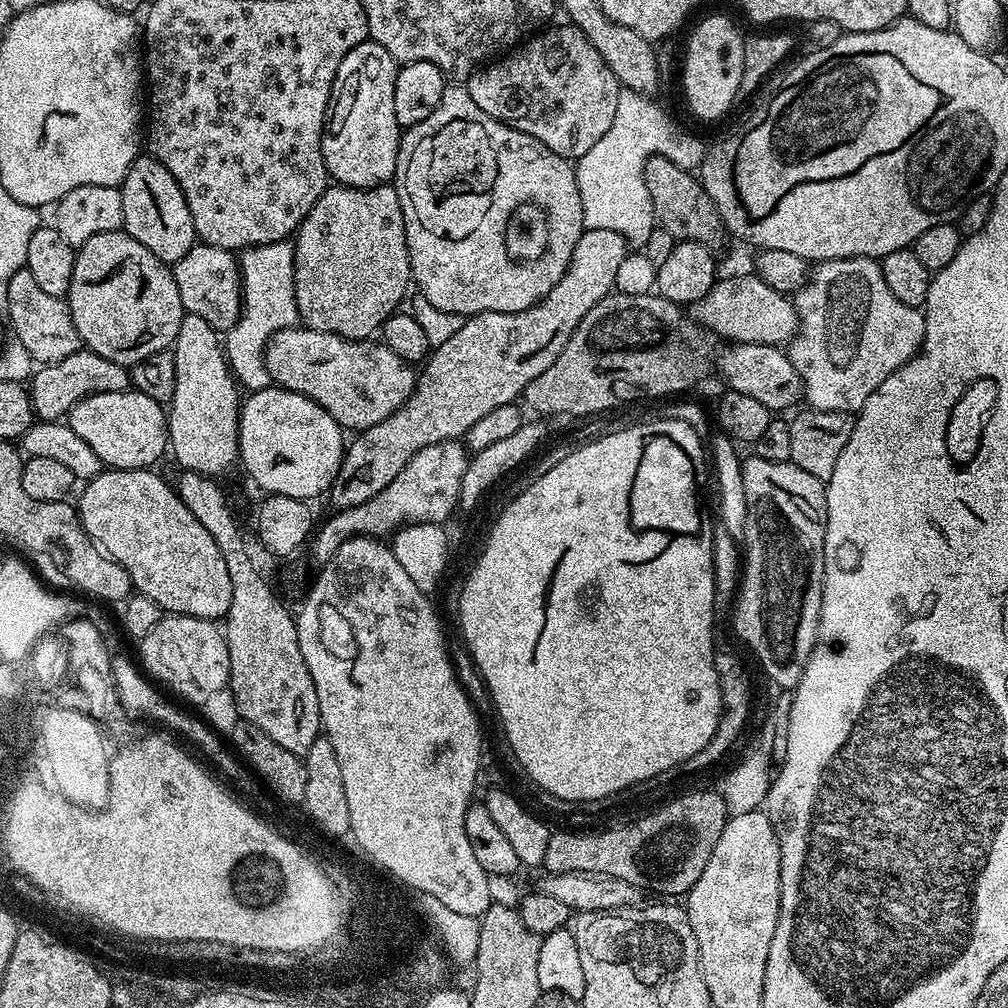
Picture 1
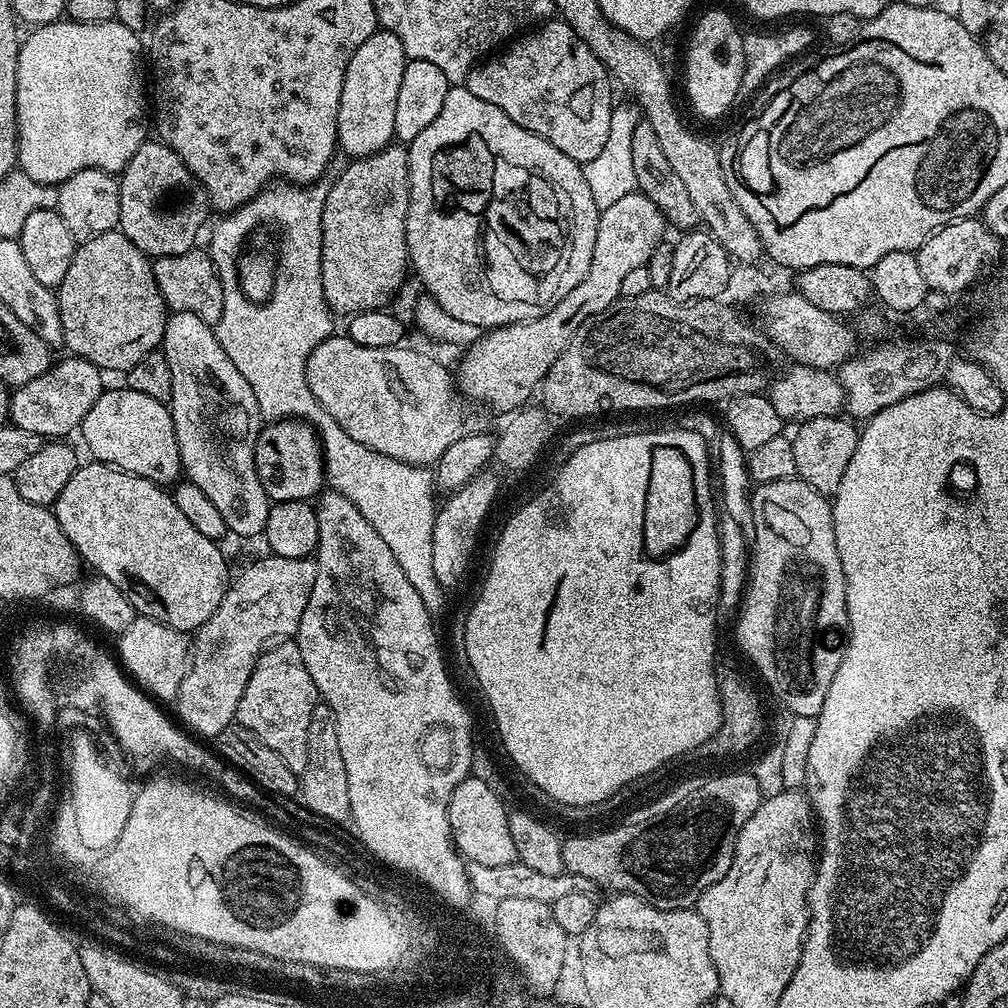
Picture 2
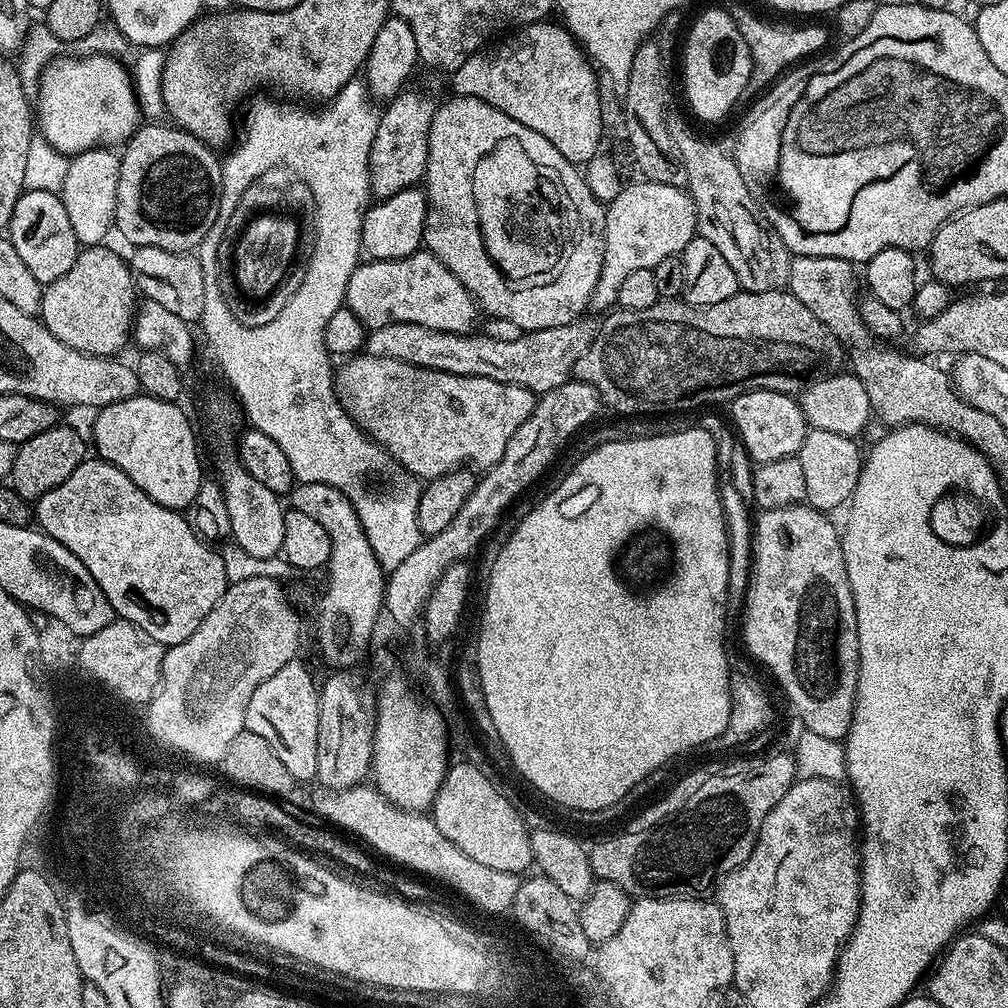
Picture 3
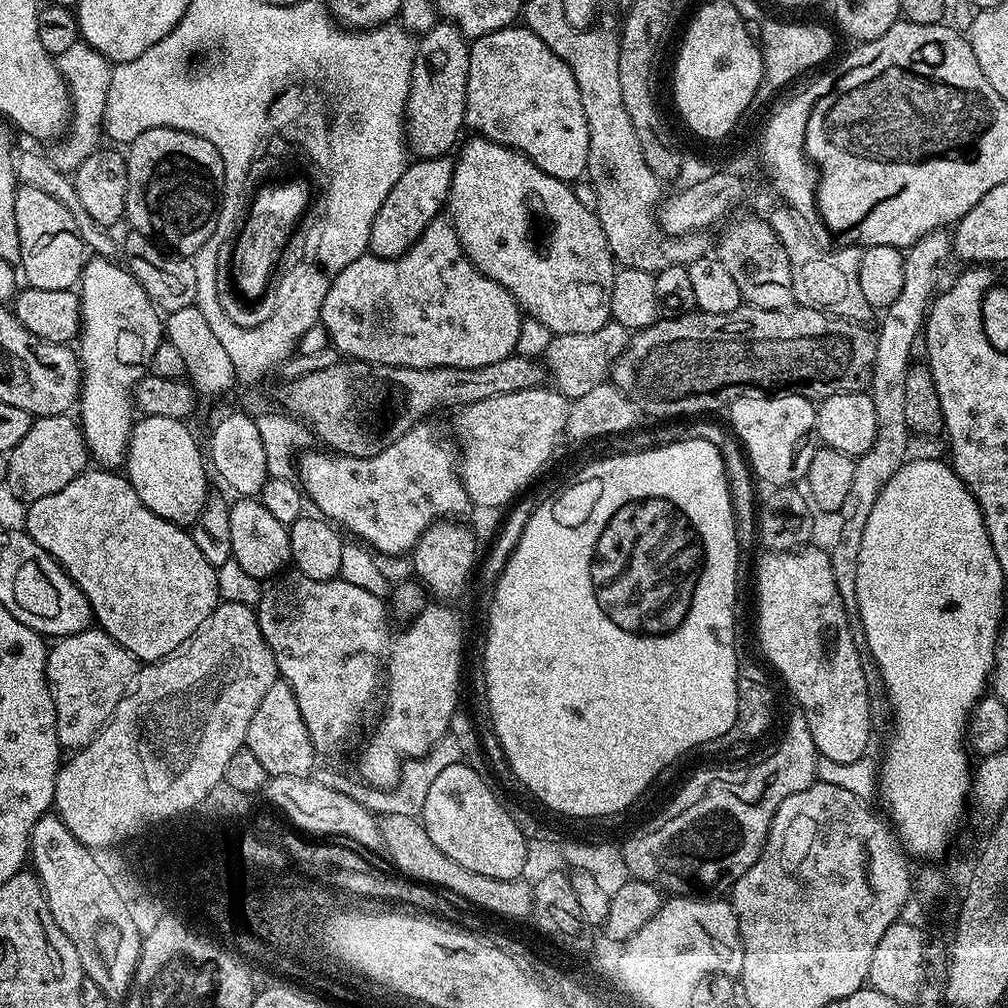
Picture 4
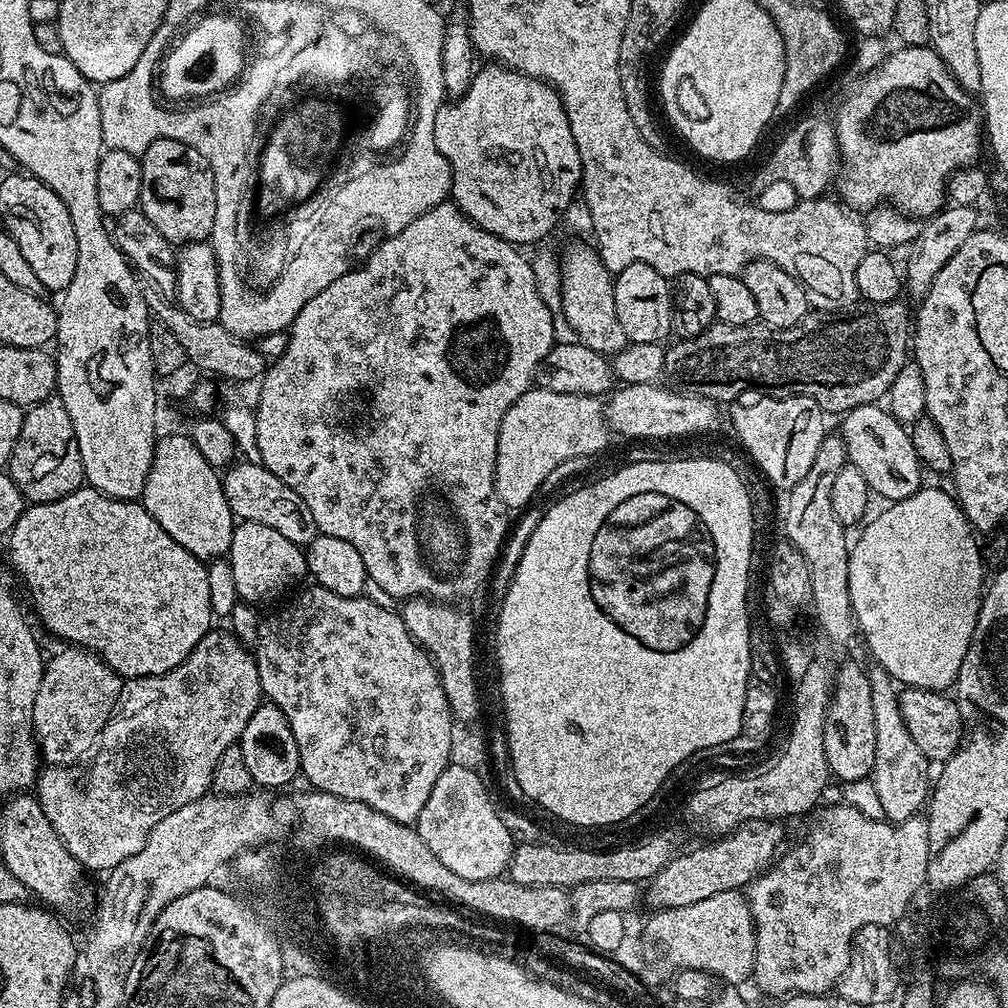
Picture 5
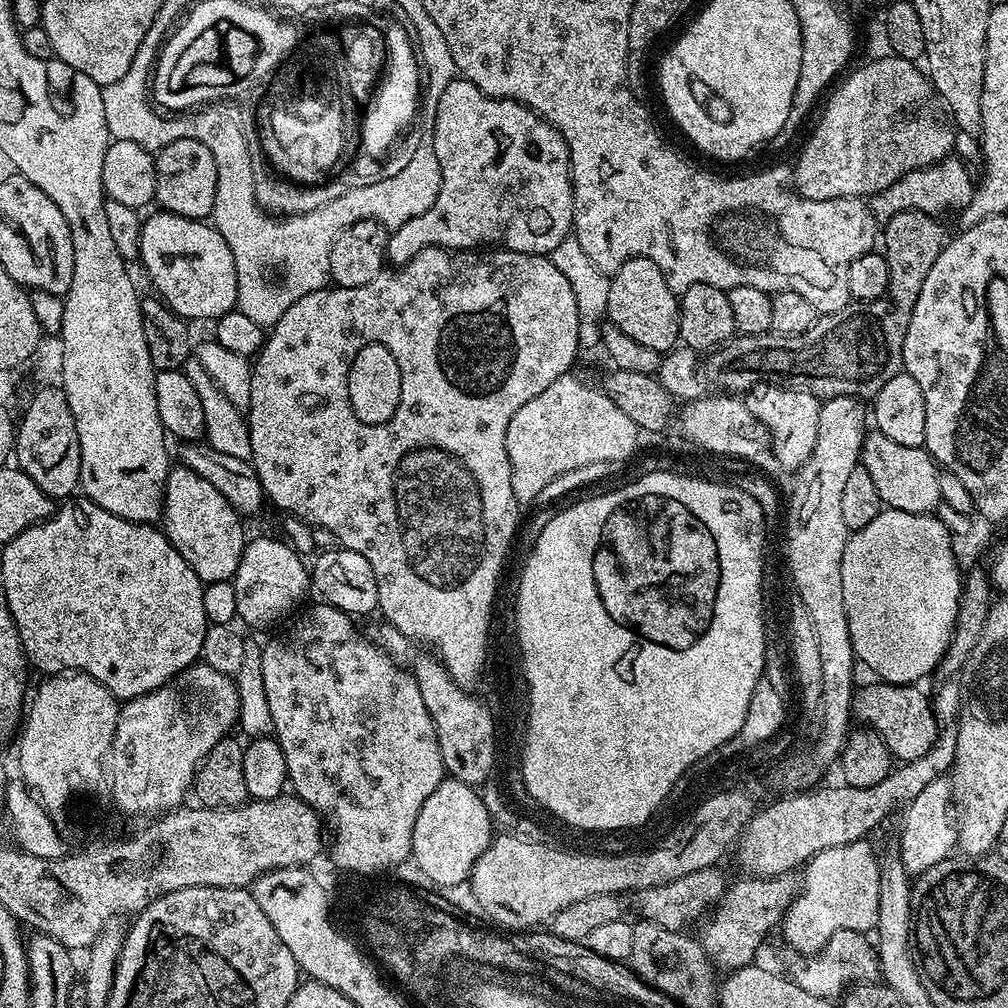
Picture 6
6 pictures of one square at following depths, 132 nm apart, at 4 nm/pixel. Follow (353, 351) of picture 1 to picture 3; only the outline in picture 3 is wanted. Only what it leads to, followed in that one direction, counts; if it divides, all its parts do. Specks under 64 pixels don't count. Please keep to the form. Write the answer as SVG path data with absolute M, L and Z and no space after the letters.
M356 354L341 364L344 365L337 367L334 372L336 399L340 401L341 407L369 440L375 440L392 455L393 461L405 473L424 482L465 466L479 470L494 467L502 458L514 430L518 430L518 426L530 418L538 399L537 393L517 384L503 384L481 376L435 372L404 364L394 358Z

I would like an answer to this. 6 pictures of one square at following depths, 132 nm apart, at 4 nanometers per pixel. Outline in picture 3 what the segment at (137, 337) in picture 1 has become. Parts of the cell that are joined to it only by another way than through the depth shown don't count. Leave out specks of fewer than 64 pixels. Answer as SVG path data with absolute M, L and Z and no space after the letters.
M88 246L74 266L44 288L38 319L66 346L91 356L116 356L130 344L138 307L138 289L131 267L108 246Z

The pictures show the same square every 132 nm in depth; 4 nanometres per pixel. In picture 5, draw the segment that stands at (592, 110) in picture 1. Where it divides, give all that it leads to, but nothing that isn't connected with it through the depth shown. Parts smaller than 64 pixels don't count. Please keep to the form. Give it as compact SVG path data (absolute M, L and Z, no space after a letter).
M496 62L489 63L484 67L488 68L482 69L481 67L475 73L463 96L453 99L451 102L444 102L437 111L437 117L434 118L434 143L438 146L442 158L446 158L446 161L449 162L452 171L450 200L462 210L462 214L467 220L473 220L479 228L502 238L507 244L517 246L536 244L539 240L546 239L555 230L556 223L561 223L568 203L574 199L581 187L582 162L578 154L578 146L574 142L574 134L570 132L570 122L566 118L566 110L563 102L560 101L560 95L545 80L536 80L532 76L526 75L525 72L516 72L512 68L503 67Z

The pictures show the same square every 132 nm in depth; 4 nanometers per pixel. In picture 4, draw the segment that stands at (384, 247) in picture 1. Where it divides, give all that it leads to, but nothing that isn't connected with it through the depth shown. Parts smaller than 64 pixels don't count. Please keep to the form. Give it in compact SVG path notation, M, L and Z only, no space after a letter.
M447 22L434 24L419 39L417 56L411 71L412 83L409 86L406 111L406 140L411 151L417 152L417 157L443 157L445 154L451 153L461 139L460 127L465 127L468 111L466 78L469 77L469 47L467 37L462 35L455 24Z

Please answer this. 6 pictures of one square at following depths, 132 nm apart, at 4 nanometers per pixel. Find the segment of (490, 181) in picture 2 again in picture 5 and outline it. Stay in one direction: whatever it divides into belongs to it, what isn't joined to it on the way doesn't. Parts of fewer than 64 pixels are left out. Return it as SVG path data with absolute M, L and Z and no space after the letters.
M576 244L562 255L559 263L562 313L578 334L580 343L609 358L628 347L626 330L622 330L618 323L618 310L614 310L614 276L600 260L600 253L595 247Z

